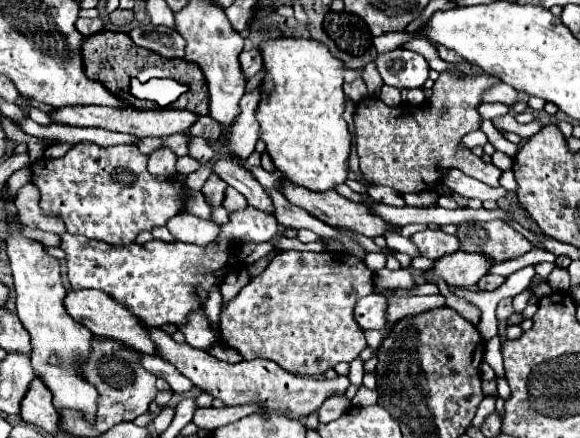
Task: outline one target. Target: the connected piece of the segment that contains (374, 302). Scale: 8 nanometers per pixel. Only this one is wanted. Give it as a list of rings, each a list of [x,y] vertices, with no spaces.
[[[370,294],[358,300],[354,308],[354,318],[362,330],[386,328],[386,298],[382,294]]]

